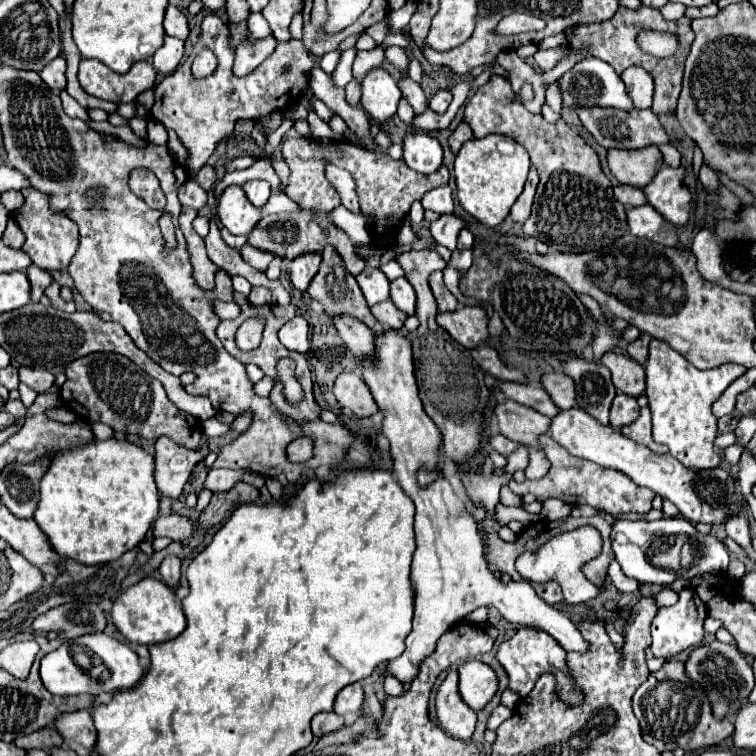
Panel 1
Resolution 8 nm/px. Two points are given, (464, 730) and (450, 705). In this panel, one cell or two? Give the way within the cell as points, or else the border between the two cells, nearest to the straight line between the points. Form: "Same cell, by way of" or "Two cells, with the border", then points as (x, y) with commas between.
Same cell, by way of (454, 719)

